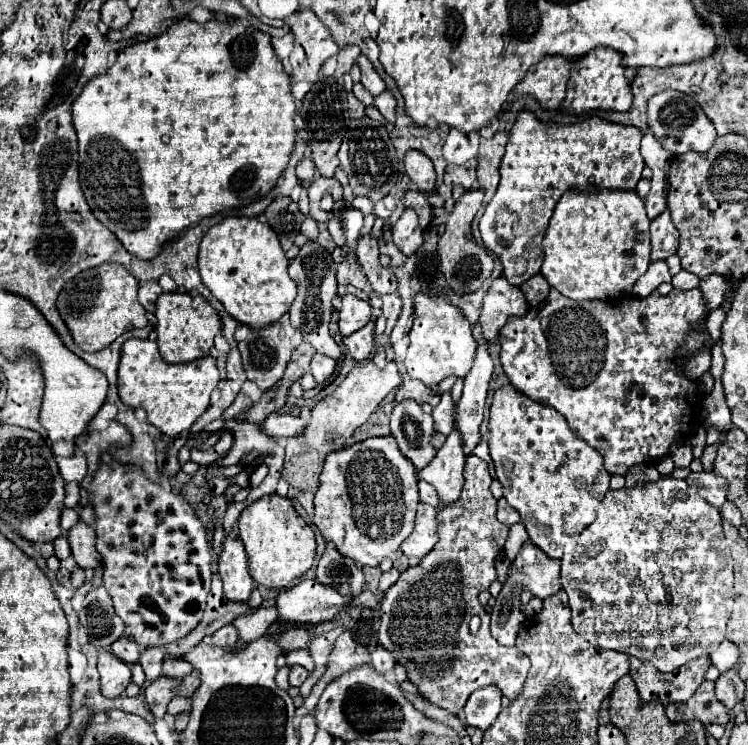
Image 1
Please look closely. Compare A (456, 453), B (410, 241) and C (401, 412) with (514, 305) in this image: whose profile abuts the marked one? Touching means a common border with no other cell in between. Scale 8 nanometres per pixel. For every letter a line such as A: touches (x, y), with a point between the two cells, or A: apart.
A: apart
B: apart
C: apart

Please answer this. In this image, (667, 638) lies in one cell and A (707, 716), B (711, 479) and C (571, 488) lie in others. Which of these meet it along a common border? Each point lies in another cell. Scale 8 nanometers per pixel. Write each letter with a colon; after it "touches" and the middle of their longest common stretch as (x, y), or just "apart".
A: apart
B: touches (704, 500)
C: touches (596, 511)

